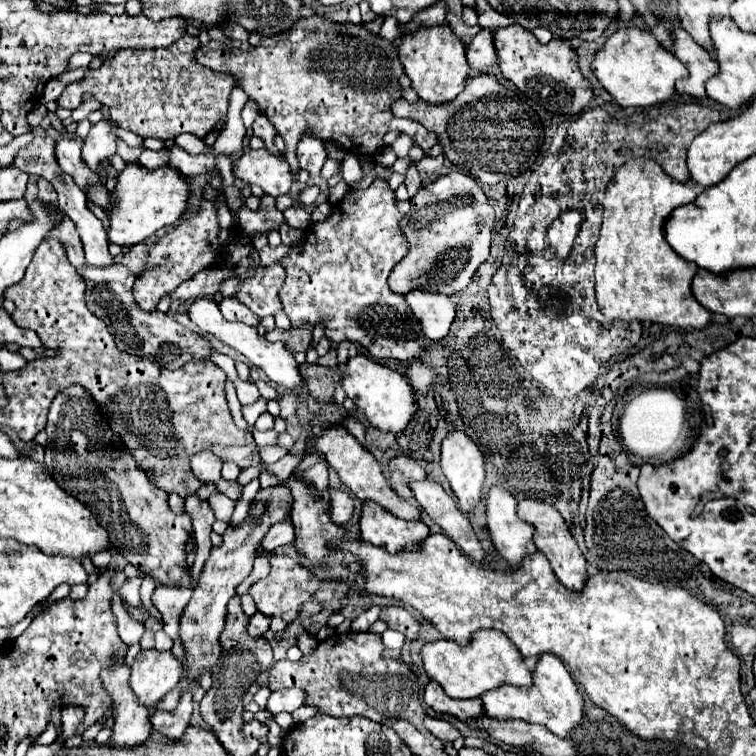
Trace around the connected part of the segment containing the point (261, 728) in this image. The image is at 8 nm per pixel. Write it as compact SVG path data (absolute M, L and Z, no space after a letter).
M249 721L249 723L243 723L243 735L245 737L253 737L253 739L263 739L267 735L267 725L259 723L259 721Z

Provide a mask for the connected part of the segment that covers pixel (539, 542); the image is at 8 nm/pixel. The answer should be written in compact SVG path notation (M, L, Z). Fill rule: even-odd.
M523 499L523 501L519 501L517 515L519 515L519 519L523 519L523 521L527 521L527 523L531 523L535 527L533 541L535 541L537 549L549 559L551 569L557 575L557 579L571 591L581 589L585 585L585 581L587 581L587 571L585 571L587 561L585 561L581 549L577 547L573 535L569 533L567 523L557 513L557 509L551 507L551 505L545 505L545 503L537 503L535 499Z

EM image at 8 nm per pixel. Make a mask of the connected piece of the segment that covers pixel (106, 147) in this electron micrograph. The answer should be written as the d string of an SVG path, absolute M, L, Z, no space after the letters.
M101 119L99 123L91 125L91 131L87 135L87 143L85 143L85 157L87 157L87 165L99 165L101 161L107 161L115 155L117 151L117 129L119 125L115 125L115 121L111 119Z

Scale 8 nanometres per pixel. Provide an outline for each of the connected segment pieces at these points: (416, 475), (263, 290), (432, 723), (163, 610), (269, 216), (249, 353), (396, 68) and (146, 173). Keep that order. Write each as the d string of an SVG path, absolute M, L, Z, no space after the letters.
M393 457L389 461L389 481L391 481L391 487L395 489L395 493L403 499L413 499L413 493L409 489L409 481L415 481L415 479L425 479L427 473L425 469L409 459L409 457Z
M279 263L271 267L257 267L255 275L247 279L239 291L239 301L245 303L259 319L277 315L283 307L279 301L279 289L285 281L285 269Z
M425 717L425 727L441 741L455 741L459 737L459 731L449 721L439 717Z
M157 587L153 591L151 603L157 607L157 611L163 615L163 630L173 639L172 651L174 655L183 663L183 645L179 639L179 615L185 609L187 601L191 599L193 587L191 589L167 589L167 587Z
M261 195L259 209L249 209L243 205L237 211L229 209L229 213L233 217L235 237L245 243L251 243L259 235L267 237L271 231L279 231L285 223L285 217L275 209L275 199L271 195Z
M195 299L195 301L189 305L187 315L189 315L189 319L191 319L203 333L211 333L211 335L213 335L215 339L219 339L221 343L225 343L225 345L233 347L235 351L239 351L241 355L245 355L245 357L249 359L249 363L253 363L255 367L263 369L263 371L267 373L267 377L269 377L271 381L275 381L277 385L281 385L281 387L285 387L285 389L291 389L291 391L297 391L299 387L305 385L305 381L303 381L303 377L301 377L301 373L299 373L299 365L297 365L293 353L287 351L283 343L279 343L279 341L277 341L277 343L269 343L265 337L261 337L261 335L257 333L255 327L249 327L249 325L245 325L245 323L231 323L231 321L227 321L227 319L221 315L219 305L217 305L213 299Z
M315 14L300 19L285 33L262 38L257 47L251 47L249 43L235 39L209 41L195 51L195 61L209 69L231 73L241 83L241 89L247 93L247 97L259 105L259 111L275 125L277 133L283 137L287 145L287 163L294 172L300 170L297 145L299 139L307 133L313 137L321 137L325 141L333 141L355 155L377 153L377 147L383 147L383 135L387 131L395 131L395 127L397 131L407 133L419 147L423 147L423 151L429 151L431 145L437 143L435 135L423 129L423 125L407 119L397 119L391 115L391 101L401 97L397 77L403 75L403 67L399 65L397 55L397 43L383 41L375 33L363 29L361 25L353 25L351 22L339 25Z
M127 165L117 179L115 189L109 193L111 207L105 209L109 217L109 239L119 247L133 247L145 239L149 239L157 229L165 225L173 225L179 221L185 211L187 201L187 185L181 179L181 173L171 167L145 169L139 165Z

